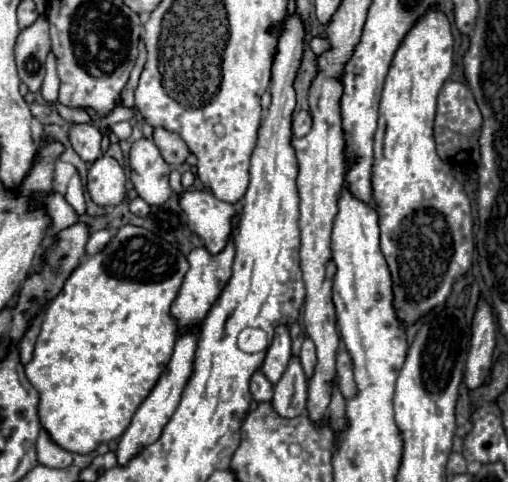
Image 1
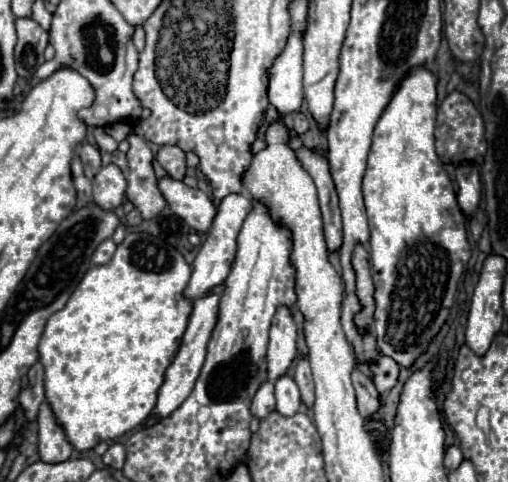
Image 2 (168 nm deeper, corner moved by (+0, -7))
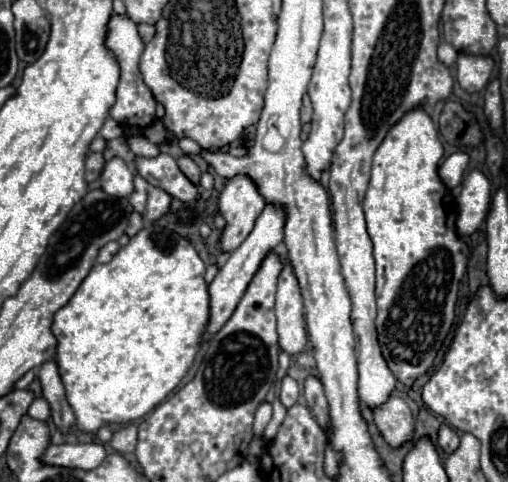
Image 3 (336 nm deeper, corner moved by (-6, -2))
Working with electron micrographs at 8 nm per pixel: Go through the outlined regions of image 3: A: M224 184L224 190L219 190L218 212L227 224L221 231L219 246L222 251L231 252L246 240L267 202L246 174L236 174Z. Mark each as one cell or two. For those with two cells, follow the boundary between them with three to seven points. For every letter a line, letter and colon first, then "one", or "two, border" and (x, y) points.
A: one

